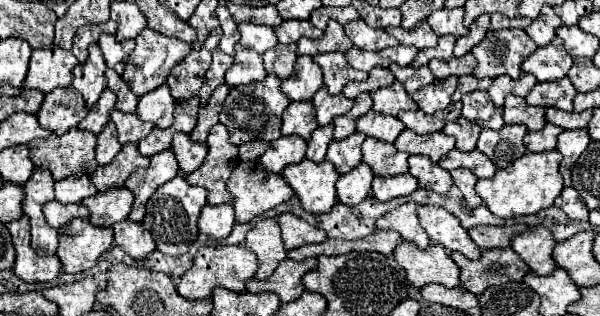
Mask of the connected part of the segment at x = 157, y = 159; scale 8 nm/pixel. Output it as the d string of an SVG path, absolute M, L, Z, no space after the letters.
M164 150L160 154L154 154L150 158L148 168L138 168L132 172L126 180L126 188L134 194L134 204L130 212L132 222L142 222L144 218L144 208L148 198L168 180L172 180L178 174L178 164L176 158L170 150Z

